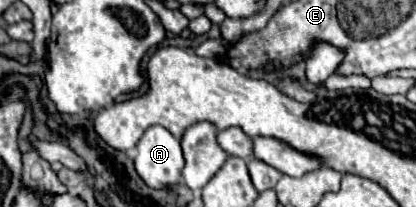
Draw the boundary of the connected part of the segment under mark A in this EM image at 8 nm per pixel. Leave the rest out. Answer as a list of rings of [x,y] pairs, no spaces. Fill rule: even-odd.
[[[160,125],[148,127],[136,149],[138,155],[134,159],[134,165],[146,185],[160,189],[180,181],[184,157],[180,141],[168,129]]]

